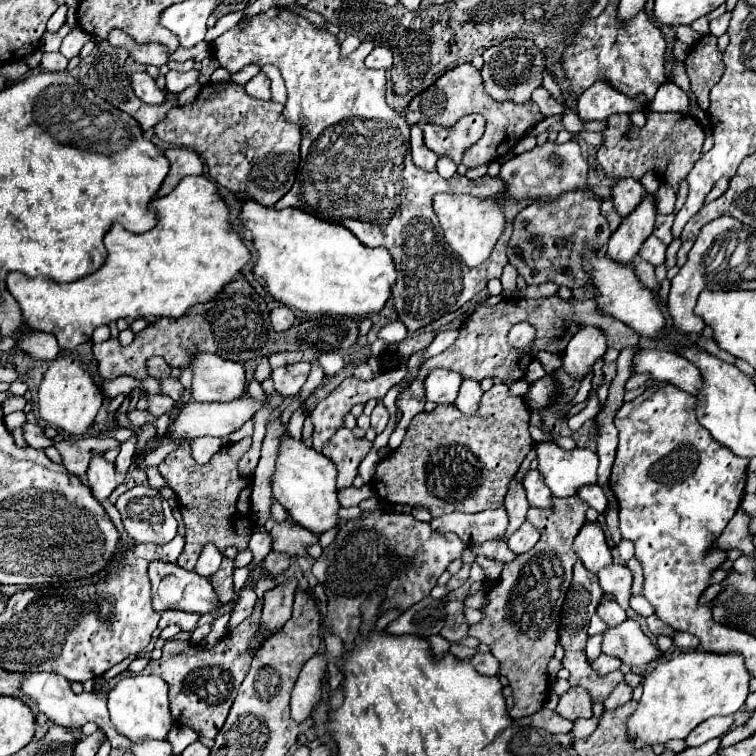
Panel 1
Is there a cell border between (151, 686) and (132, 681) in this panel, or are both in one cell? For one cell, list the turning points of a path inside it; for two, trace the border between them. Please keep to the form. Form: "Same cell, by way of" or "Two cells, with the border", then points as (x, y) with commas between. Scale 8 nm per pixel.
Same cell, by way of (139, 696)

